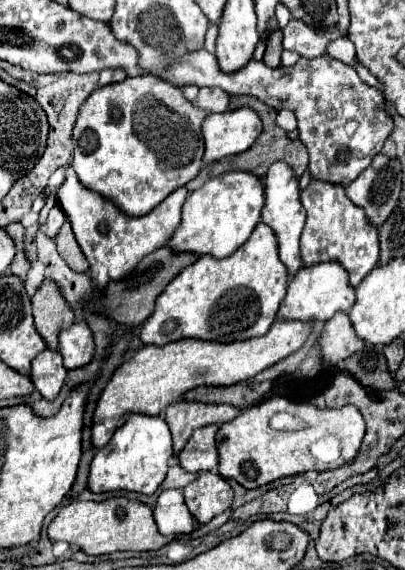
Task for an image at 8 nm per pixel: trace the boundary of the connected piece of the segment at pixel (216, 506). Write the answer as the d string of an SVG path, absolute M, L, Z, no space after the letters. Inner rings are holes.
M201 472L189 486L183 488L189 512L199 524L207 524L213 516L225 512L233 502L229 482L215 472Z

